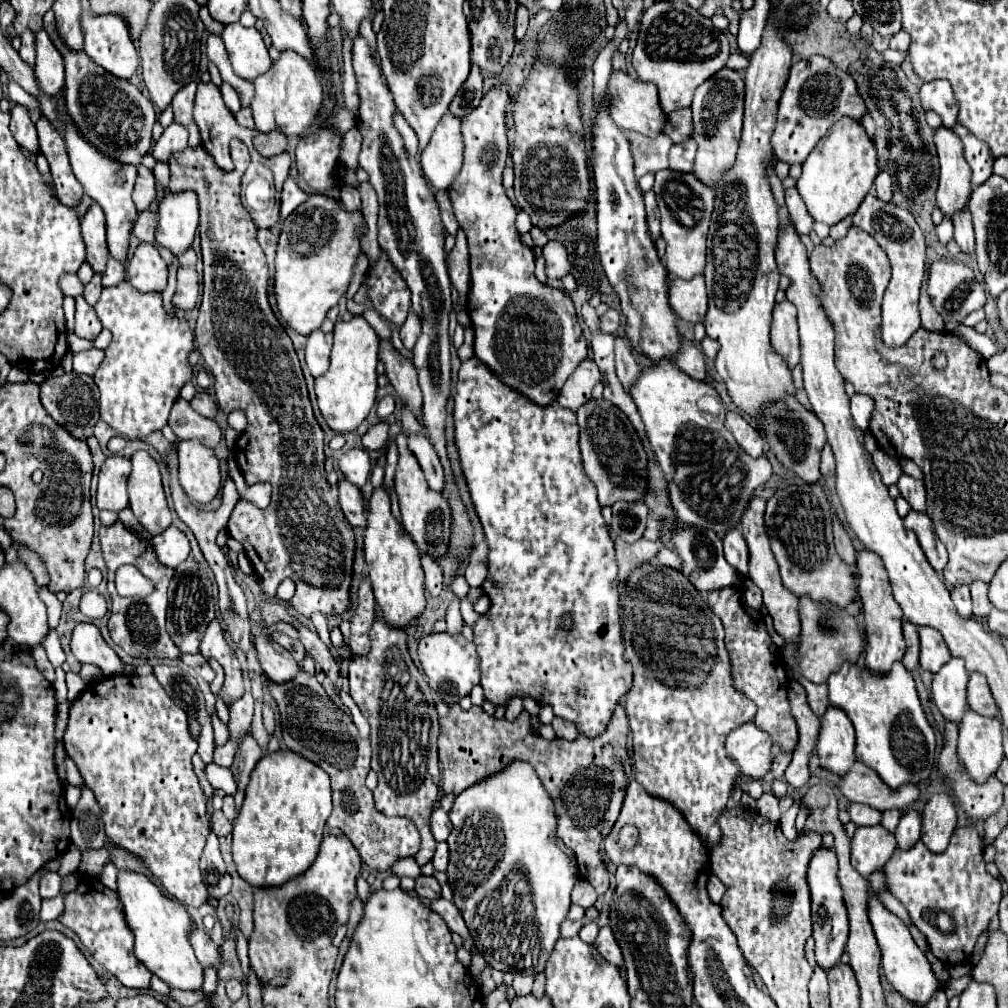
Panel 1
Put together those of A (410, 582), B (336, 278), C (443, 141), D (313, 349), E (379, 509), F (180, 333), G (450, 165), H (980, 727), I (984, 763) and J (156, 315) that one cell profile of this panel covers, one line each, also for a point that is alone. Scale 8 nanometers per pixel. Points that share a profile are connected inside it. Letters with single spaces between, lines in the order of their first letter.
A E
B
C G
D
F J
H I

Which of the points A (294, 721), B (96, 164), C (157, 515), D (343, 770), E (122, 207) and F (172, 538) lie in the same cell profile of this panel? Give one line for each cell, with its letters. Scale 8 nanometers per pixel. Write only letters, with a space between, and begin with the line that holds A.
A D
B E
C
F

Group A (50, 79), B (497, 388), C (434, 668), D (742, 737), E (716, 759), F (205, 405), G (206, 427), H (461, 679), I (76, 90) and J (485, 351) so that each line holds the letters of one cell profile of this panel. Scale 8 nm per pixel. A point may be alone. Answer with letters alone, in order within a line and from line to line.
A
B
C H
D
E
F
G
I
J

